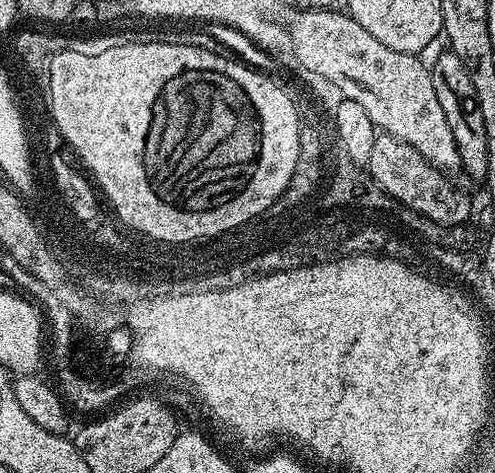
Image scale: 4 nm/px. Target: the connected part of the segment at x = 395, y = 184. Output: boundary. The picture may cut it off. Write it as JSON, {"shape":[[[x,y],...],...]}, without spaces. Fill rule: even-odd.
{"shape":[[[384,132],[378,133],[375,144],[371,148],[367,171],[372,177],[380,179],[381,185],[385,186],[386,190],[396,194],[395,201],[406,205],[422,218],[429,218],[445,226],[460,226],[470,221],[470,195],[456,190],[449,183],[452,181],[440,170],[436,170],[422,154],[415,152],[411,144],[395,136]]]}

